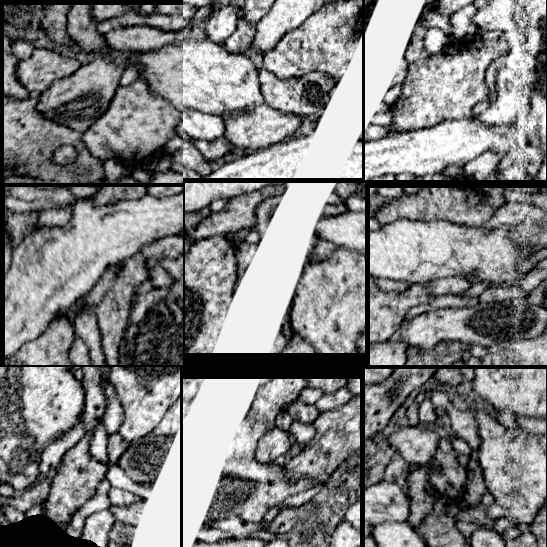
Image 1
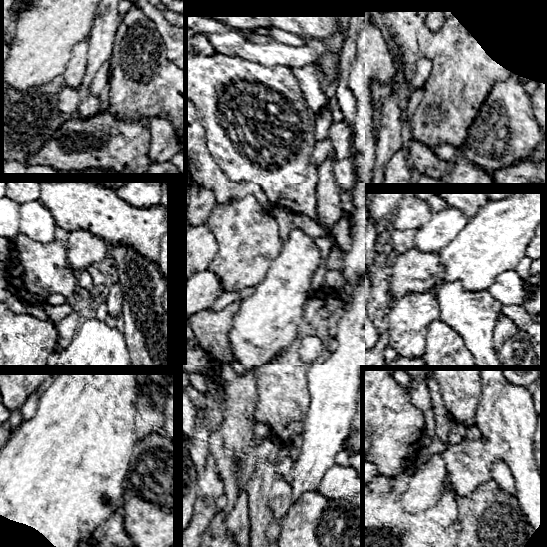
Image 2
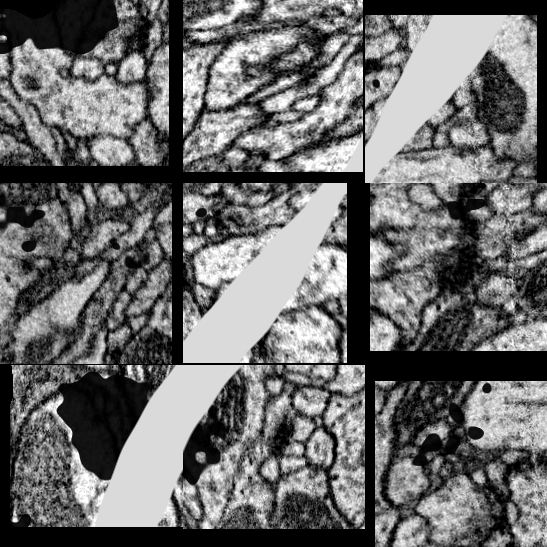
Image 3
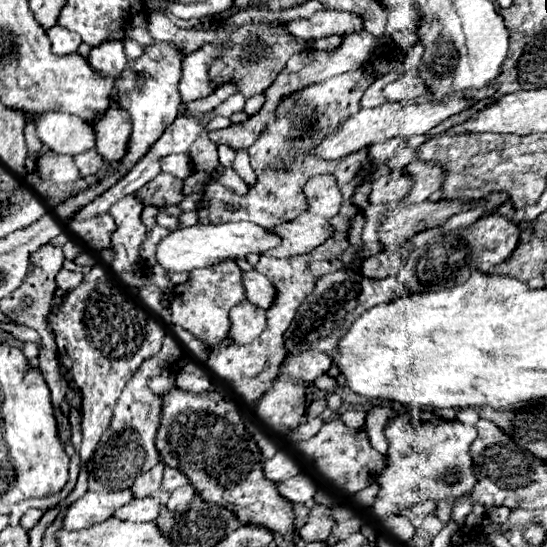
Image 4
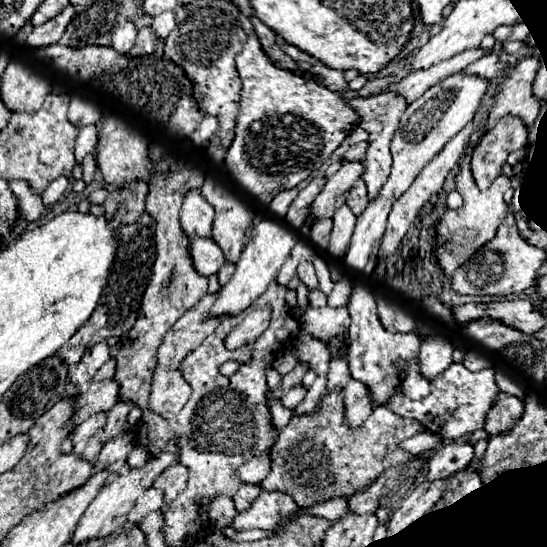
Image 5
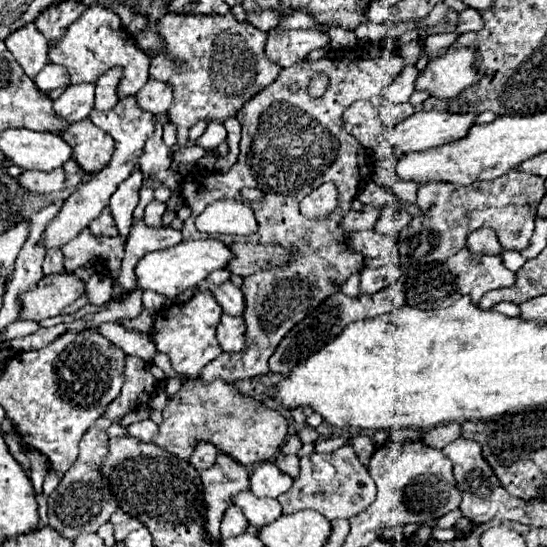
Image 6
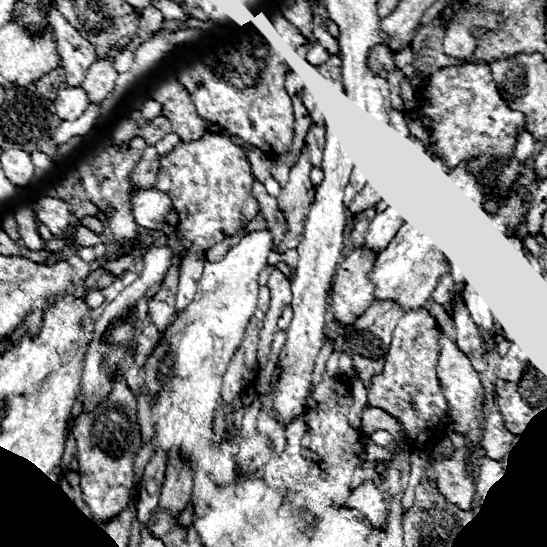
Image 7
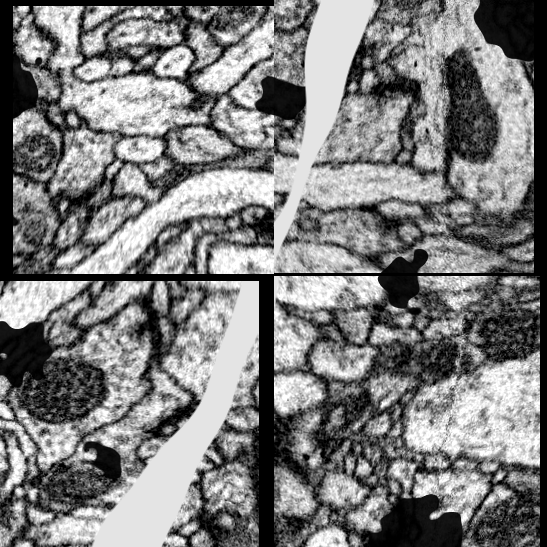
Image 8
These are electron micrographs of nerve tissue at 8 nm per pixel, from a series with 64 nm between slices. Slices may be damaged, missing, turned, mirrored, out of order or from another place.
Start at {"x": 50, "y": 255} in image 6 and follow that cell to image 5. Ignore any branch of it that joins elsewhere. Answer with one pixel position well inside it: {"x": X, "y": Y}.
{"x": 356, "y": 197}

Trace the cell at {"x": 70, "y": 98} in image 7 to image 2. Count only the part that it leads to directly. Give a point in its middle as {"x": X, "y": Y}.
{"x": 68, "y": 101}

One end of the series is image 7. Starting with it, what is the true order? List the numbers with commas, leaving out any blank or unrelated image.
7, 1, 8, 2, 3, 4, 5, 6

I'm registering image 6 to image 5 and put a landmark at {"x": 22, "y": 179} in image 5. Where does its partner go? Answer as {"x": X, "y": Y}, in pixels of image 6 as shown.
{"x": 357, "y": 469}

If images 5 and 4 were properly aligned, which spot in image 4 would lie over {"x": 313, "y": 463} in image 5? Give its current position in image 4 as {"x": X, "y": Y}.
{"x": 249, "y": 52}

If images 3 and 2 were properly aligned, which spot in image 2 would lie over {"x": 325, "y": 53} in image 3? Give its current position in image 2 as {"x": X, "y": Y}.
{"x": 440, "y": 402}

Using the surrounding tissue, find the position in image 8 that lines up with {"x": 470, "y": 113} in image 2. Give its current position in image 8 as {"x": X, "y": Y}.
{"x": 19, "y": 185}

